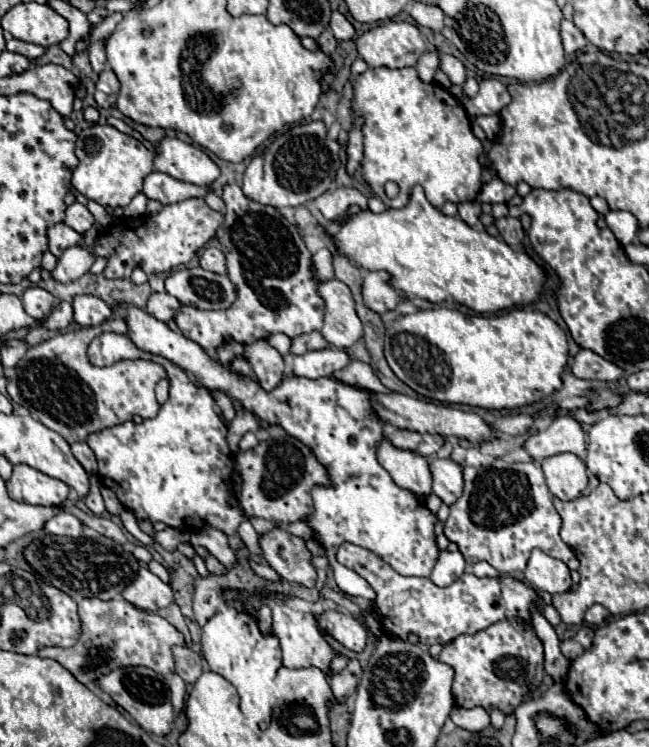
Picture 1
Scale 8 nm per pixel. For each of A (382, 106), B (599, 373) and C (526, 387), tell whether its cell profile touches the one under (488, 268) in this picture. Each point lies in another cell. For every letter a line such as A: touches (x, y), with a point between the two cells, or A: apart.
A: touches (410, 196)
B: apart
C: touches (493, 314)

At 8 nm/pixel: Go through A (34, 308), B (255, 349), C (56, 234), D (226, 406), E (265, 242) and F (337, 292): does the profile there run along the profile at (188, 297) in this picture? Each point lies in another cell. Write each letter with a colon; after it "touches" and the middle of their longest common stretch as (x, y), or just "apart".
A: apart
B: apart
C: apart
D: apart
E: touches (221, 309)
F: apart

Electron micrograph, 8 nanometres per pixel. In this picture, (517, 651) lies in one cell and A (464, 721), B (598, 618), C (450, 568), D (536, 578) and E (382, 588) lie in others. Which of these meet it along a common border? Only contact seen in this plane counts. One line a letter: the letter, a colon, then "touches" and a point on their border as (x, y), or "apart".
A: touches (473, 707)
B: apart
C: apart
D: apart
E: touches (487, 627)

